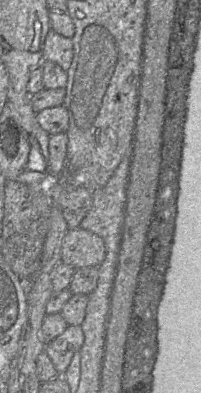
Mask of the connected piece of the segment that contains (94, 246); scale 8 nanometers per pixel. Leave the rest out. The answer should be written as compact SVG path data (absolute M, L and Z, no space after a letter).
M81 227L69 228L61 245L61 261L75 269L98 267L105 257L105 252L101 237Z

